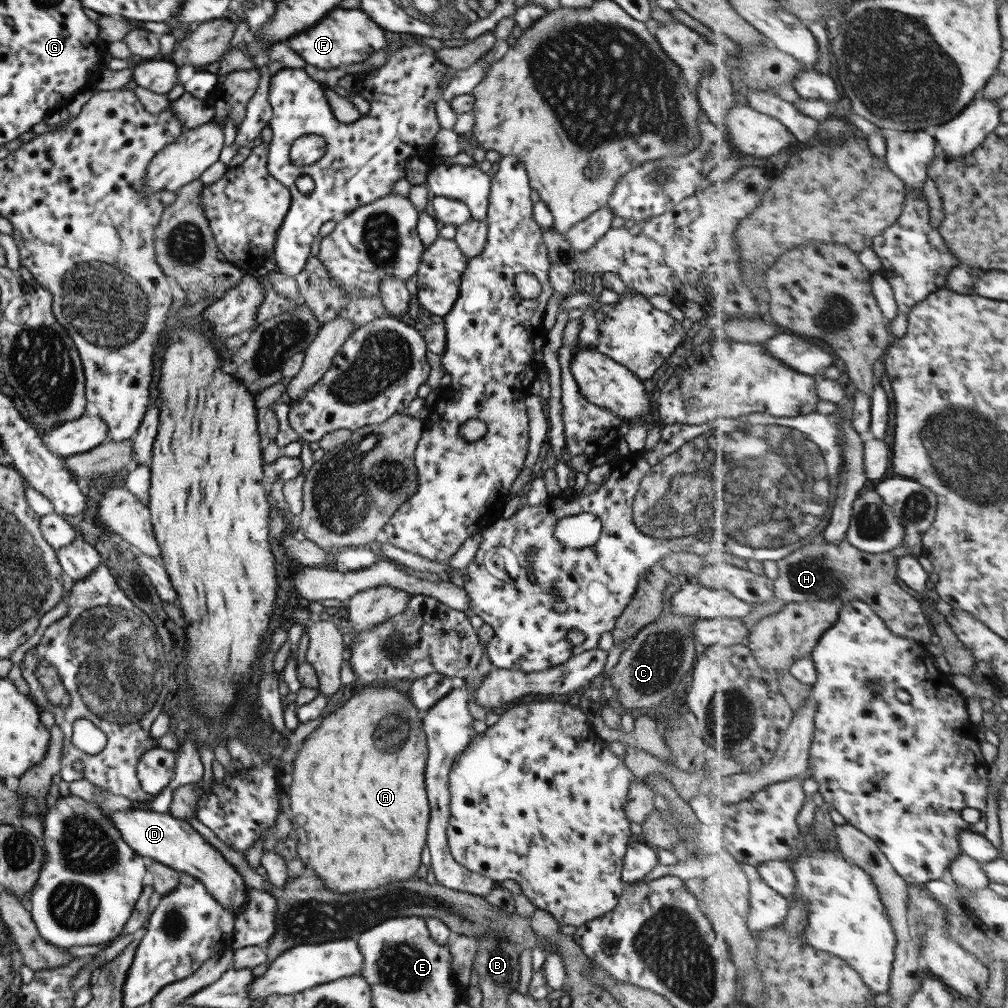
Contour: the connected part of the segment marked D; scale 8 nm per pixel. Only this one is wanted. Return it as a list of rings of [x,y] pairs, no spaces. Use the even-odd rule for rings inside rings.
[[[146,810],[106,812],[108,822],[117,828],[121,840],[125,841],[140,857],[147,856],[178,873],[193,876],[206,887],[207,893],[233,913],[233,920],[243,911],[245,898],[244,882],[213,846],[207,843],[186,821],[167,814]]]

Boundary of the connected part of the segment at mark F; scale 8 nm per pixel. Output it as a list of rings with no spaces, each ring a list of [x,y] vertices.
[[[331,9],[319,21],[287,38],[289,48],[301,57],[305,65],[318,69],[335,69],[341,63],[361,63],[370,52],[385,48],[388,33],[381,30],[365,12],[357,9]]]

